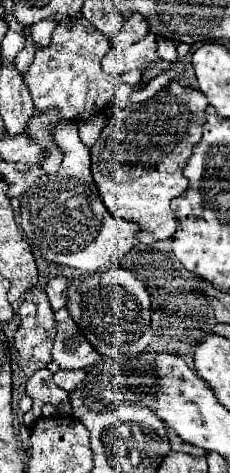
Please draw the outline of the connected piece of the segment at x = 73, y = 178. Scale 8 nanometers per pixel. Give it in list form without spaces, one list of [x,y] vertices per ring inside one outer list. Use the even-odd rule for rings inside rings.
[[[74,122],[54,124],[52,138],[64,160],[54,174],[42,176],[24,196],[20,206],[20,226],[26,238],[50,262],[72,266],[84,272],[100,272],[116,266],[134,246],[140,226],[118,220],[102,204],[90,174],[90,150],[78,138]]]

